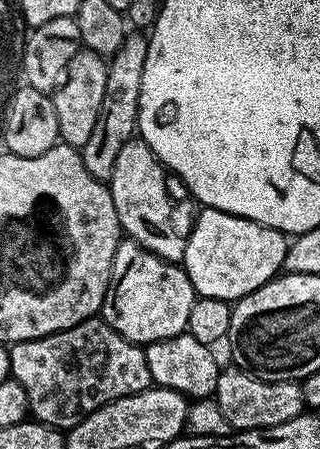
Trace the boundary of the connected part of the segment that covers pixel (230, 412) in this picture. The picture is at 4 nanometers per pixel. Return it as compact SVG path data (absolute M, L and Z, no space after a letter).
M233 365L223 366L218 373L212 398L220 405L231 428L238 431L258 431L261 427L275 427L284 421L292 421L303 414L302 389L294 381L264 381L260 377Z

